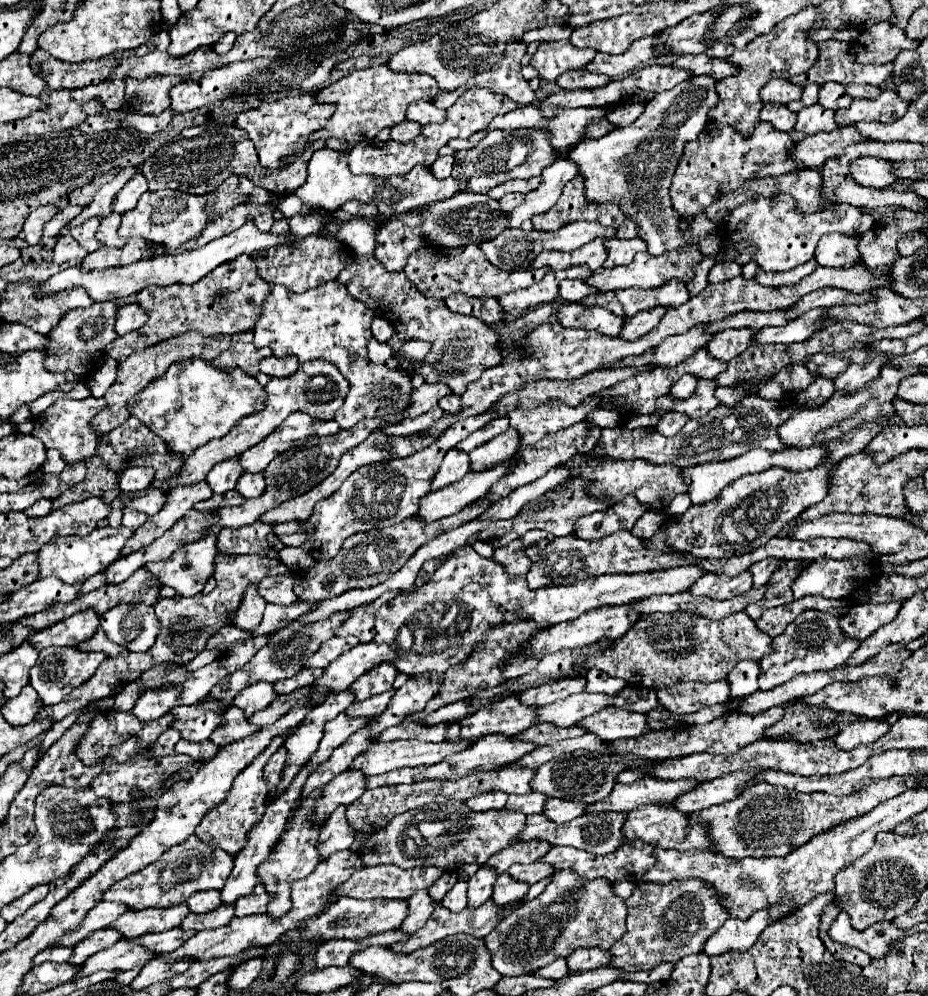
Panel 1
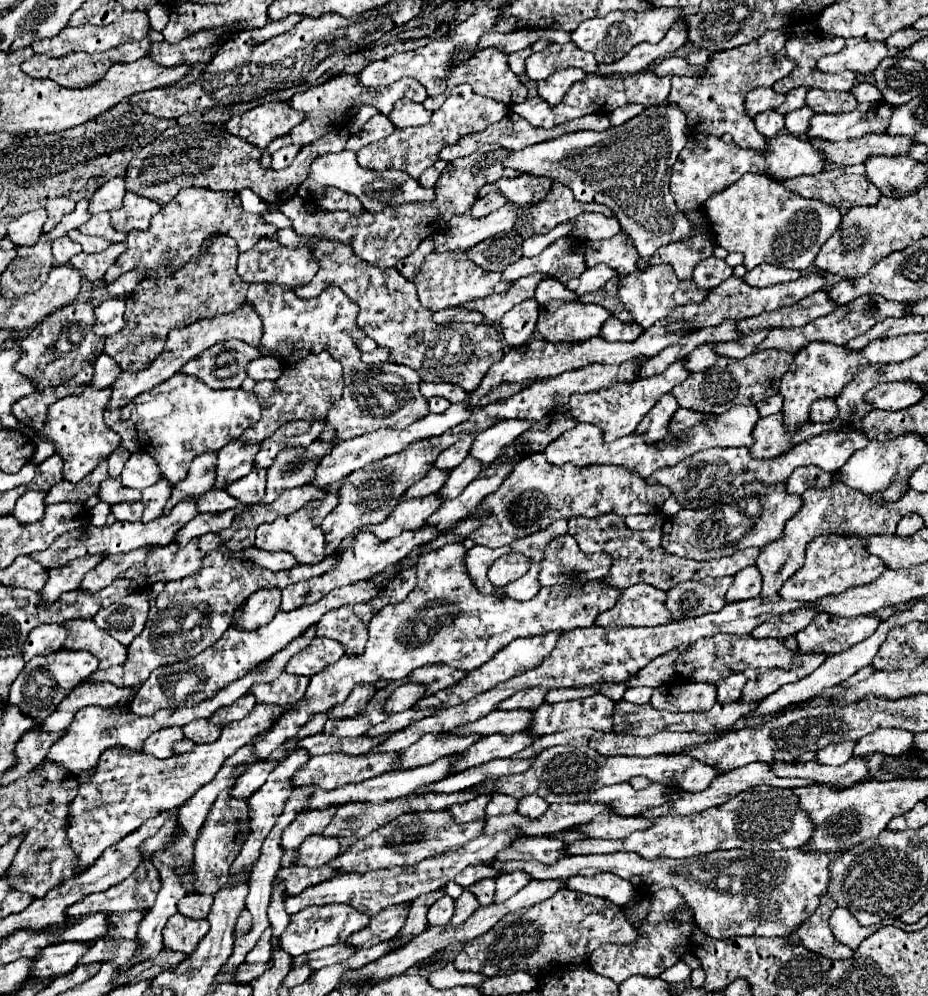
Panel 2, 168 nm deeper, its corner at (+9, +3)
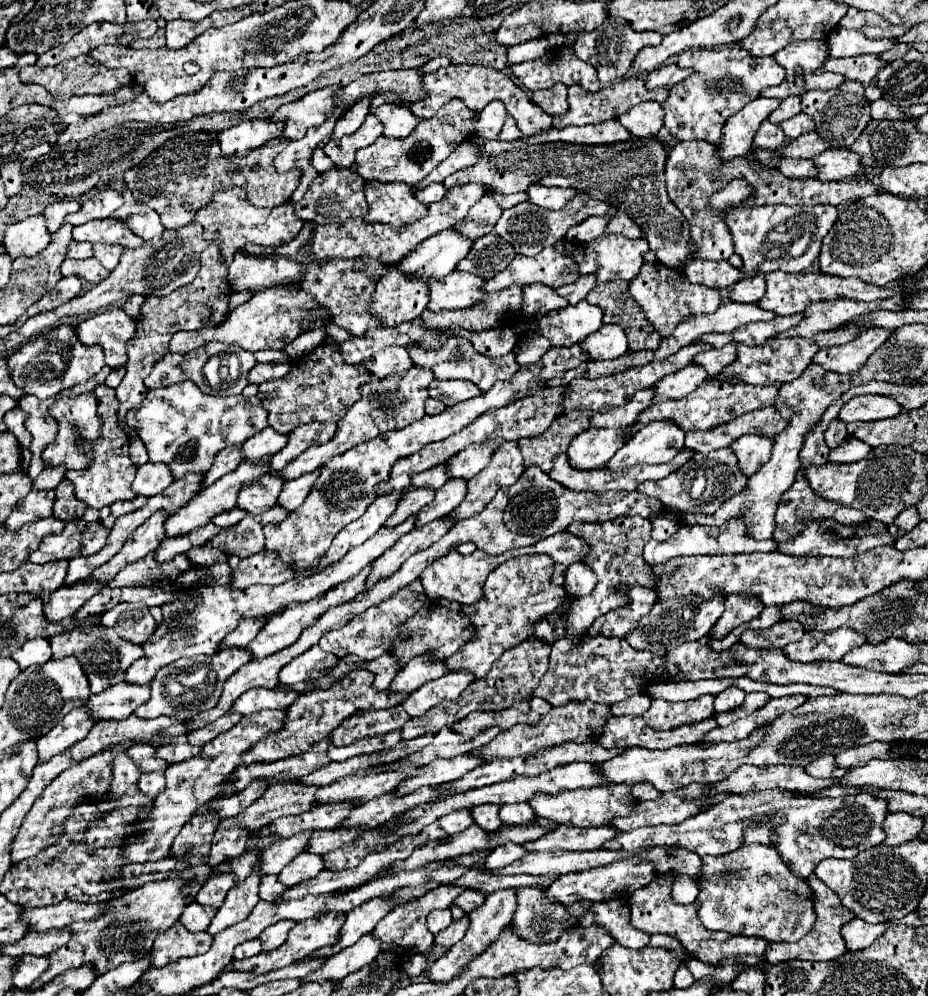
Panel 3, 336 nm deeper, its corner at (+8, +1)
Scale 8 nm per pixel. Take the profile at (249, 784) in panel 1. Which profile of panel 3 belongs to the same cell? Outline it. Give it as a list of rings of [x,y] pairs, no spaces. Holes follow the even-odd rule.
[[[215,868],[211,878],[201,886],[201,890],[199,890],[195,900],[199,904],[203,904],[203,906],[215,906],[215,908],[219,908],[223,904],[225,894],[229,892],[229,888],[233,884],[235,882],[231,880],[231,874],[219,874],[219,870]]]

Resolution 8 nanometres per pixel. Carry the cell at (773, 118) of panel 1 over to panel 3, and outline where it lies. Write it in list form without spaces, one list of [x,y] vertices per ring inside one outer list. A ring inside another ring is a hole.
[[[763,120],[755,138],[753,138],[753,144],[759,146],[759,148],[767,148],[767,150],[777,150],[781,144],[785,142],[785,134],[781,130],[779,124],[773,124],[769,120]]]

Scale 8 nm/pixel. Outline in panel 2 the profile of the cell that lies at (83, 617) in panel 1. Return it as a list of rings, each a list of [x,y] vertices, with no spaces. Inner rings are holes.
[[[42,624],[34,628],[22,646],[24,662],[30,662],[34,656],[46,656],[50,652],[58,652],[66,638],[66,630],[60,624]]]

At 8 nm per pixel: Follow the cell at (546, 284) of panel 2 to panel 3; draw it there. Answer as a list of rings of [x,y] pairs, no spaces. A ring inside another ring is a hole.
[[[531,284],[523,288],[523,304],[521,304],[521,318],[541,318],[549,310],[555,308],[565,308],[569,302],[555,292],[551,286],[541,286],[541,284]]]

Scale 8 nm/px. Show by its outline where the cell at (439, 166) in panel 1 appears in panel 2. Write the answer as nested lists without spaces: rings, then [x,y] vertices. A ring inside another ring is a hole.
[[[430,166],[430,168],[420,176],[418,182],[420,182],[424,188],[434,188],[436,182],[438,182],[438,178],[440,178],[440,172],[438,172],[434,166]]]

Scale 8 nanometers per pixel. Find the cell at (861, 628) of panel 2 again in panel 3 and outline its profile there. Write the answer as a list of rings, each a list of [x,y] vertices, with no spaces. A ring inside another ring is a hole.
[[[839,626],[839,630],[831,630],[827,634],[819,634],[819,630],[807,630],[799,642],[785,646],[785,654],[797,662],[835,662],[843,660],[849,650],[861,644],[865,644],[863,634],[855,634],[855,630],[849,630],[849,626]]]

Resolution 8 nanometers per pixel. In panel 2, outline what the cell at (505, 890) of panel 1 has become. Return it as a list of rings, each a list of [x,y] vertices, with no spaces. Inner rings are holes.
[[[486,878],[486,880],[480,880],[478,884],[472,884],[470,892],[474,892],[480,906],[492,904],[494,902],[494,878]]]

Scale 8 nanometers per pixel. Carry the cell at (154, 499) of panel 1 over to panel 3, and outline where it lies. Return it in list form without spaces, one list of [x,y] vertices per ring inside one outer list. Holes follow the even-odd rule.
[[[99,384],[93,390],[95,398],[97,398],[97,414],[101,420],[101,434],[95,442],[91,442],[91,450],[93,450],[93,458],[91,458],[91,466],[87,470],[67,470],[67,480],[73,482],[75,486],[75,496],[79,500],[83,500],[87,506],[91,508],[103,508],[103,506],[111,506],[117,500],[131,500],[135,498],[135,494],[131,492],[131,482],[135,478],[137,468],[133,466],[133,462],[129,460],[129,438],[127,434],[117,426],[117,398],[115,398],[115,390]]]

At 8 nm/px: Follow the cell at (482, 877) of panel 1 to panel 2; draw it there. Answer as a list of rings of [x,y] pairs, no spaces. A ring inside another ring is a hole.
[[[464,890],[462,896],[456,900],[456,910],[454,910],[454,916],[450,920],[452,926],[460,926],[464,924],[476,910],[478,910],[478,900],[474,900],[474,896],[470,894],[470,890]]]

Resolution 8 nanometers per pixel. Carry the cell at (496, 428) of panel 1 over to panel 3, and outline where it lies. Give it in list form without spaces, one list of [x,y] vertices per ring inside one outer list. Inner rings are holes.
[[[443,464],[443,466],[433,466],[431,470],[425,470],[425,472],[415,474],[415,478],[413,478],[413,488],[429,486],[429,488],[437,490],[437,488],[441,488],[447,480],[449,480],[449,478],[447,478],[447,464]]]

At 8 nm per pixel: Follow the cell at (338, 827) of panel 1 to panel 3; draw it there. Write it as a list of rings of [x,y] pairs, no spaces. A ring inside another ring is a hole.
[[[303,852],[279,872],[279,882],[283,882],[285,886],[295,886],[303,880],[309,880],[309,878],[317,876],[323,868],[325,868],[323,866],[323,856]]]

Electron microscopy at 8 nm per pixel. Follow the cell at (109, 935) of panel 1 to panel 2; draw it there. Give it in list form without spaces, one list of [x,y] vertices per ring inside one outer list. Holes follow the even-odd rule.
[[[70,942],[70,944],[50,944],[46,946],[34,960],[34,964],[30,966],[30,976],[62,976],[72,972],[72,968],[76,966],[78,958],[84,956],[88,944],[78,944],[78,942]]]

